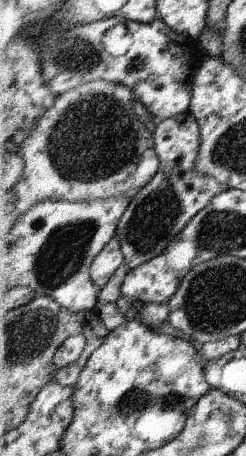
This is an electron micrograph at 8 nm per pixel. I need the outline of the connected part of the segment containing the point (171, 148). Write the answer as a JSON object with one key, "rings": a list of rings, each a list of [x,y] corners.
{"rings":[[[190,111],[182,116],[160,121],[156,131],[156,147],[162,158],[158,176],[130,203],[119,223],[118,237],[131,270],[153,261],[174,243],[176,237],[209,207],[214,199],[230,189],[219,179],[203,175],[198,169],[202,148],[202,126]]]}

